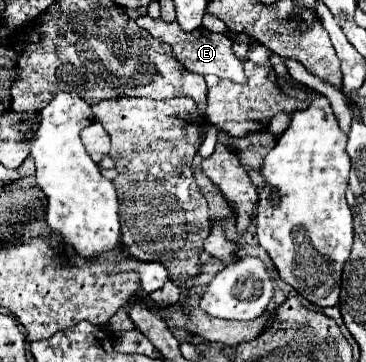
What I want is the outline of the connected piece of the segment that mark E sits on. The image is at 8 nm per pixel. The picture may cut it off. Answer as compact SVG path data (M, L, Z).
M137 16L137 24L141 28L145 28L149 34L153 34L155 38L159 38L161 42L171 44L175 58L187 68L187 72L195 72L195 74L215 74L219 78L229 78L233 82L243 82L245 80L245 72L243 72L243 62L233 54L231 50L231 40L225 34L217 34L211 32L207 28L197 28L195 32L185 32L179 28L177 20L173 22L165 22L161 18L151 18L151 16Z

